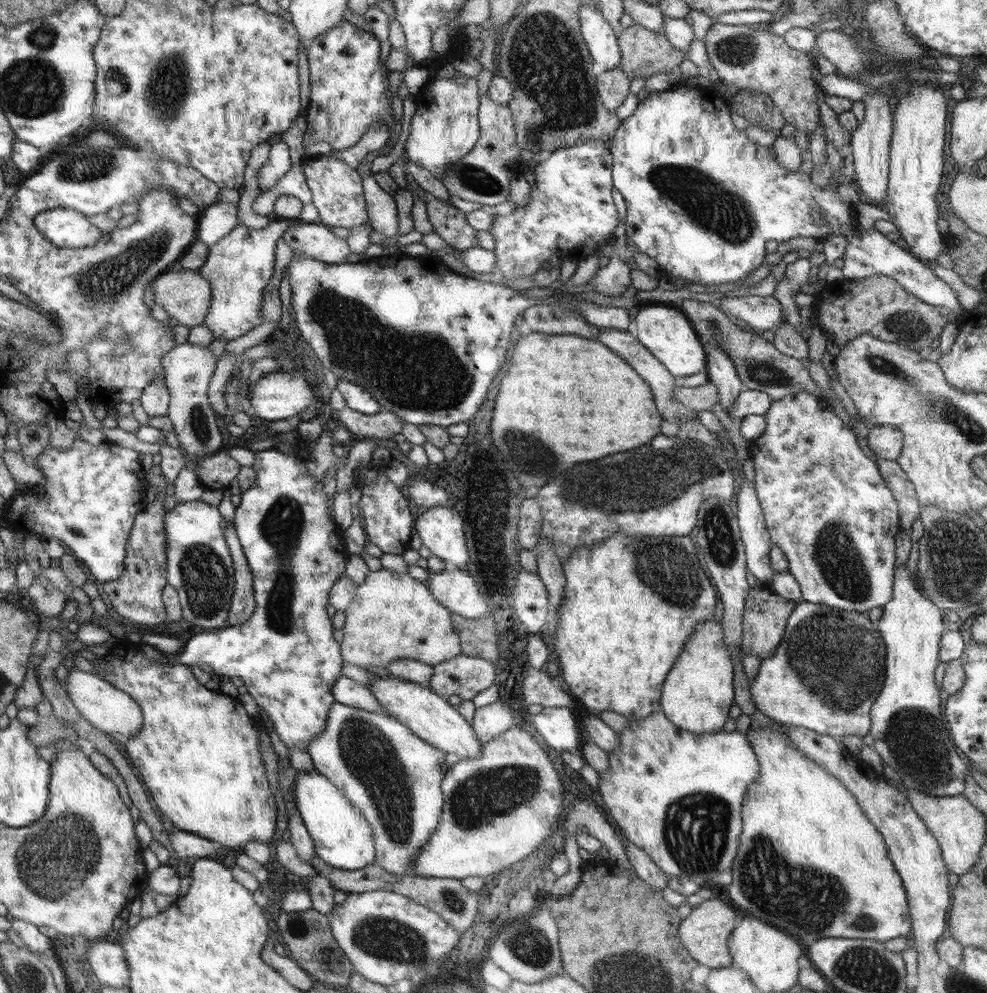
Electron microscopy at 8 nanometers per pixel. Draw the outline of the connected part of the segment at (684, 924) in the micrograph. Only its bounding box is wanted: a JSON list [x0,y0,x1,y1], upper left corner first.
[678,898,738,969]

